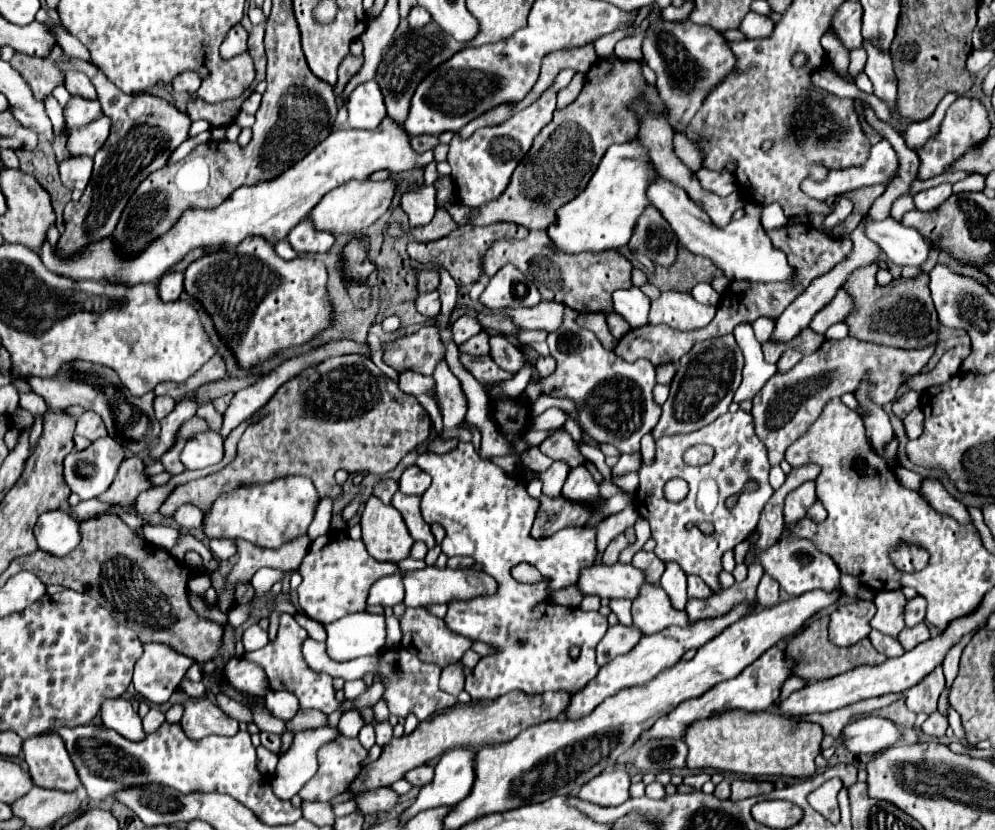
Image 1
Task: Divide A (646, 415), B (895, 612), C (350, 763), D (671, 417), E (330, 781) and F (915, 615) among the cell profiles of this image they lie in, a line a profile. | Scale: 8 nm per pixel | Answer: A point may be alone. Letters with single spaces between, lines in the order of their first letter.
A
B
C E
D
F

